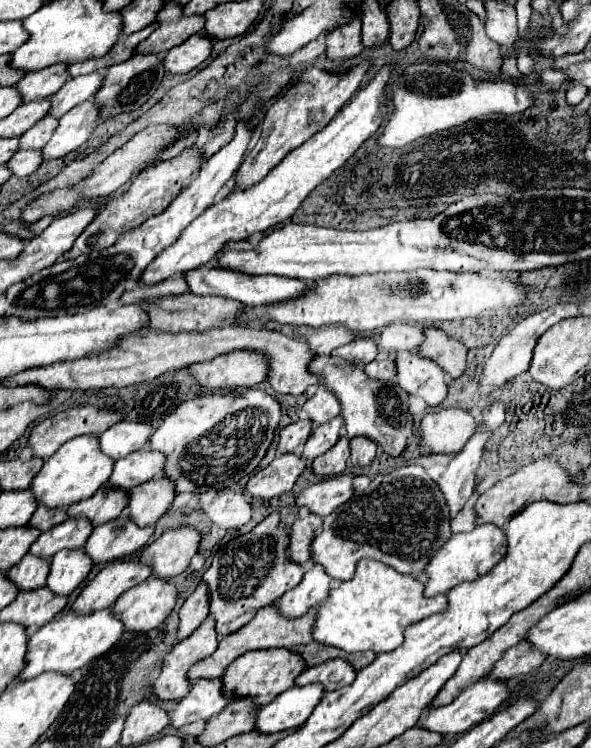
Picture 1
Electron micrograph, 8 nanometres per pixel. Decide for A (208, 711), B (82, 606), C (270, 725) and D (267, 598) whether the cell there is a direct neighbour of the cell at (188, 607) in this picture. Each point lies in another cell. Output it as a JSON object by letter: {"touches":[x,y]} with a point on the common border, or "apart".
{"A":"apart","B":"apart","C":"apart","D":{"touches":[209,595]}}

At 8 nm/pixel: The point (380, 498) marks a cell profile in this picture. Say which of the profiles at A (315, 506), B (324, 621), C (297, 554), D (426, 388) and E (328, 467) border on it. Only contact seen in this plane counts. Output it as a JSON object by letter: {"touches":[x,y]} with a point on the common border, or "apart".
{"A":{"touches":[338,506]},"B":{"touches":[376,560]},"C":{"touches":[314,535]},"D":"apart","E":"apart"}

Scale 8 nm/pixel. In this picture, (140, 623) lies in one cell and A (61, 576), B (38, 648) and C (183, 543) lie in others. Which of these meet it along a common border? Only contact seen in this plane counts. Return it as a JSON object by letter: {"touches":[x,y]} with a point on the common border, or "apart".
{"A":"apart","B":{"touches":[118,618]},"C":{"touches":[161,578]}}

